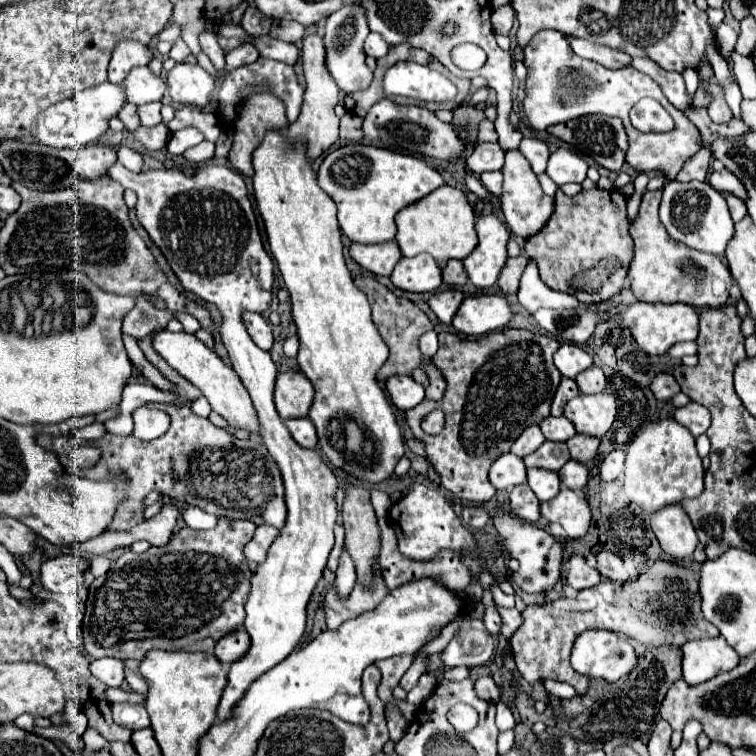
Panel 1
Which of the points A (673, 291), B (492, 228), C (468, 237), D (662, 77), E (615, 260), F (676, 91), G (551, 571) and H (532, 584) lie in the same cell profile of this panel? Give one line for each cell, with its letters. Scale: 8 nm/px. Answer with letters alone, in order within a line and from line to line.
A
B
C
D F
E
G H

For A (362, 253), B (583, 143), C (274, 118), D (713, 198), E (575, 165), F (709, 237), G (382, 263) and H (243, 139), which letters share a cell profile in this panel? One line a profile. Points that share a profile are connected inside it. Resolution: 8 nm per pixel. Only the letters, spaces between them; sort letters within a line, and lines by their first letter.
A G
B
C H
D F
E

